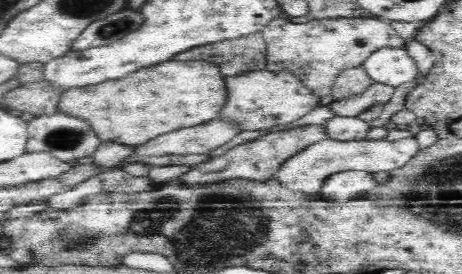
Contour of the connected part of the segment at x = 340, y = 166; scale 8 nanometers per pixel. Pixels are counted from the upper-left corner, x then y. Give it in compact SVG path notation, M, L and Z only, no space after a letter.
M416 136L399 141L389 141L387 138L379 140L367 140L365 138L364 140L351 141L327 138L308 145L284 161L274 178L289 190L318 197L323 181L333 173L347 171L347 169L368 171L369 173L373 173L373 171L389 172L409 161L421 148Z

